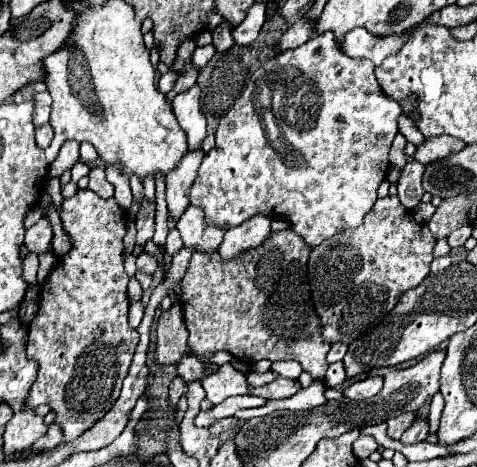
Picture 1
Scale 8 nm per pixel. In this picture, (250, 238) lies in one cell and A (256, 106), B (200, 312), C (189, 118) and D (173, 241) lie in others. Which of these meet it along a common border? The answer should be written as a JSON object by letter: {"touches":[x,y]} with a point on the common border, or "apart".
{"A":{"touches":[250,217]},"B":{"touches":[244,251]},"C":"apart","D":"apart"}

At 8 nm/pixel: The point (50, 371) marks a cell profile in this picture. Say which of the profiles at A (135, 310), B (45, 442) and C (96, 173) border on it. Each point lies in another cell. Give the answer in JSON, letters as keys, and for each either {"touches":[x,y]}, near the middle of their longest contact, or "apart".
{"A":{"touches":[127,318]},"B":{"touches":[61,429]},"C":{"touches":[98,194]}}

